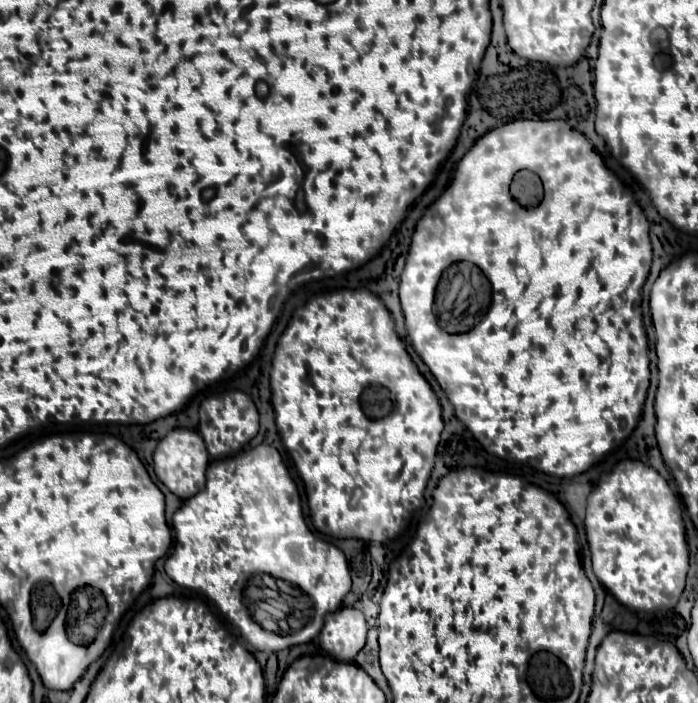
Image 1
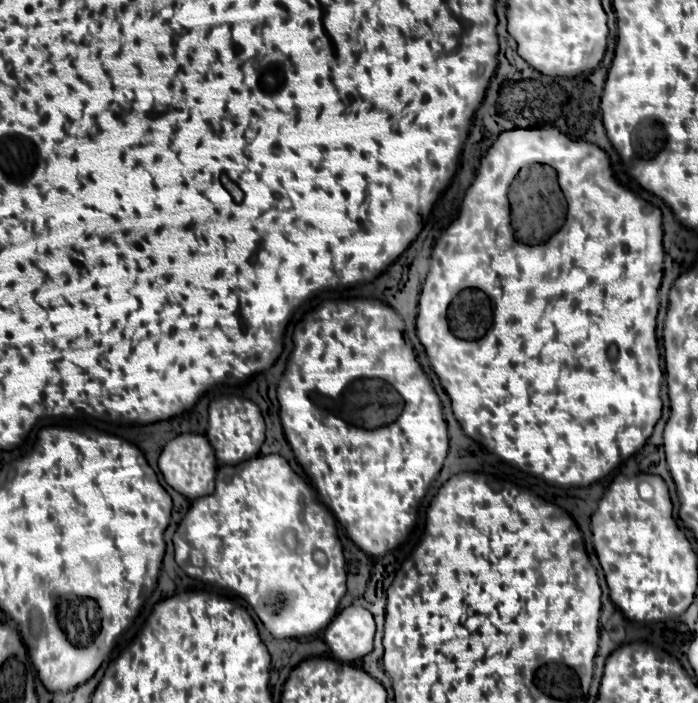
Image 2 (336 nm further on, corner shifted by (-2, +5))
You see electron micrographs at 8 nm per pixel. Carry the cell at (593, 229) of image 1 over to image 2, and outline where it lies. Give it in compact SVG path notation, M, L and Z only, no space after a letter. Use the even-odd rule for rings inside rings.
M554 126L546 128L514 128L508 132L500 132L500 136L494 140L492 148L488 148L486 156L480 160L480 166L476 170L476 178L466 190L462 198L462 210L458 218L446 228L446 232L438 238L432 256L430 256L430 270L426 276L426 282L420 292L418 302L418 318L416 318L416 330L422 346L426 348L426 354L430 358L430 364L434 372L440 378L442 388L452 400L452 412L462 426L462 430L482 444L492 454L500 456L502 460L510 462L512 466L518 466L524 472L530 472L534 476L540 476L542 480L558 486L590 486L598 482L600 478L608 476L622 460L633 456L638 452L644 442L650 438L654 424L660 418L662 412L662 400L660 400L660 384L662 384L662 368L660 368L660 352L656 342L656 314L658 314L658 286L662 280L662 262L664 262L664 248L662 248L662 212L660 208L644 202L640 196L630 192L628 188L620 186L610 170L611 164L602 148L596 144L584 142L584 140L572 140L566 134L562 134ZM528 164L550 164L556 168L560 188L568 200L568 220L564 222L564 228L556 232L548 242L528 248L528 244L520 244L516 236L512 236L512 220L508 220L508 184L514 180L516 172L522 166ZM474 288L484 290L494 307L492 328L486 332L486 336L478 340L464 340L456 337L448 325L447 310L450 302L462 290ZM610 344L616 344L620 348L620 354L616 360L610 360L606 356L606 348Z

